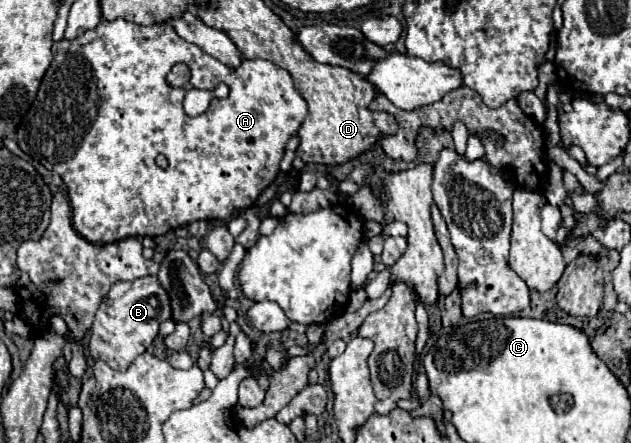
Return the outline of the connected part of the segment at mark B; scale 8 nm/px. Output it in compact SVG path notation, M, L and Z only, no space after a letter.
M144 276L134 282L116 282L102 308L98 308L94 324L90 328L88 354L94 360L104 360L110 368L124 372L136 356L146 352L158 334L158 326L172 314L166 290L156 276Z

